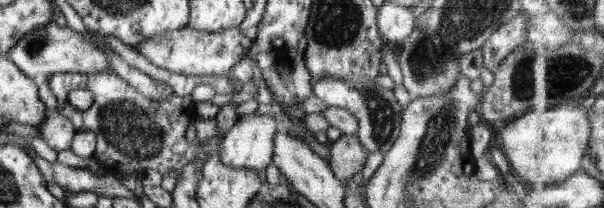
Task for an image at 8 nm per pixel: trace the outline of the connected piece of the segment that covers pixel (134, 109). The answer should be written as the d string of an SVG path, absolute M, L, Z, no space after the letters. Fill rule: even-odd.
M111 70L93 74L50 74L48 83L57 98L58 113L67 117L77 131L95 133L97 144L94 158L101 161L107 171L122 176L126 175L126 171L136 172L139 177L143 177L146 170L157 170L164 177L173 168L177 182L182 168L196 159L204 145L204 141L197 138L193 142L185 138L187 126L196 117L195 102L191 96L171 93L161 101L151 100ZM77 88L87 88L95 97L94 104L85 112L75 110L67 98L69 92Z

